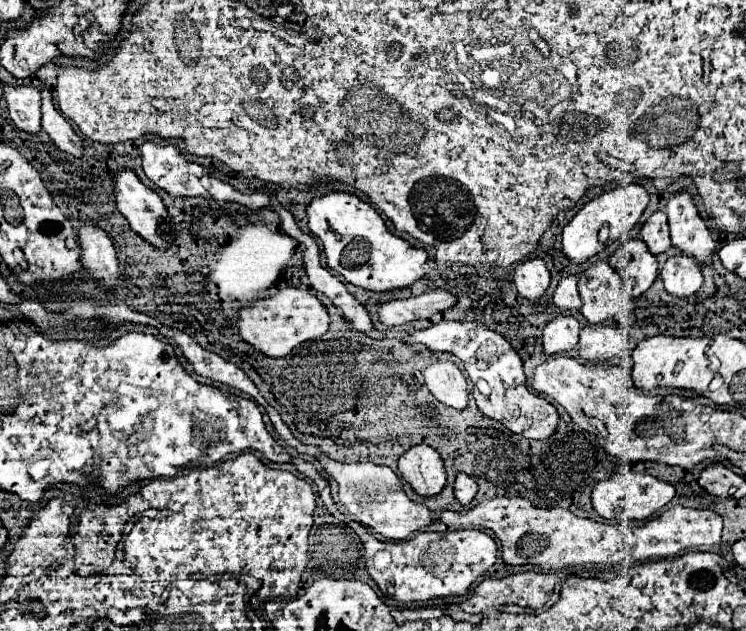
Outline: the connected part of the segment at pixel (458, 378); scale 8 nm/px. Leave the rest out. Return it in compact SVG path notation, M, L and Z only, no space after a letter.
M449 361L433 363L423 371L423 377L425 377L425 385L429 387L429 391L437 401L457 411L463 411L467 407L469 385L465 375L457 369L457 365Z

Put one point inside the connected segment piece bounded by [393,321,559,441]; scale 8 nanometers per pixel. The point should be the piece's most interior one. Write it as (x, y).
(496, 370)

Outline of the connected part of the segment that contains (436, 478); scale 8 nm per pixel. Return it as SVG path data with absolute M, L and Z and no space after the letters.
M417 445L399 457L399 473L417 495L433 497L445 487L447 473L443 459L433 447Z

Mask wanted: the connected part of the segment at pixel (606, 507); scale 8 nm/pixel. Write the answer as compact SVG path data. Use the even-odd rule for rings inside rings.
M623 473L623 475L613 475L611 479L595 485L591 501L593 501L595 511L603 519L643 521L651 517L657 509L665 507L673 497L675 497L675 487L665 481L659 481L647 473Z

